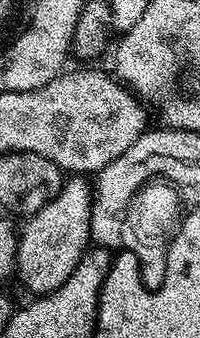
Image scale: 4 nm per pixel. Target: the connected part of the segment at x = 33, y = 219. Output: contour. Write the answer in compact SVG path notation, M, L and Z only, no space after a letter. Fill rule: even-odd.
M70 176L63 181L62 187L53 198L40 208L40 212L29 215L26 227L21 227L20 239L18 242L18 260L16 263L17 277L22 277L22 282L31 290L31 295L41 296L51 294L80 264L80 260L86 255L90 241L90 210L94 207L95 195L92 193L92 186L85 182L82 176Z

